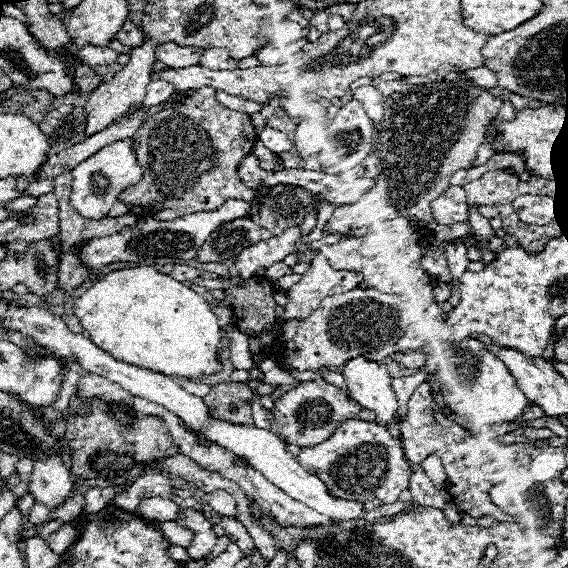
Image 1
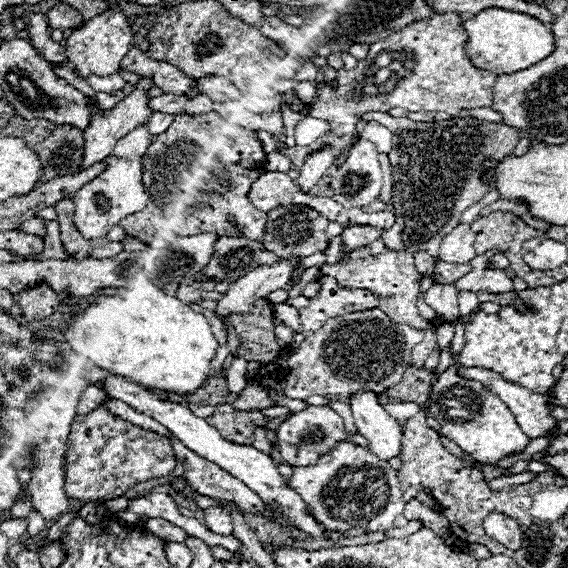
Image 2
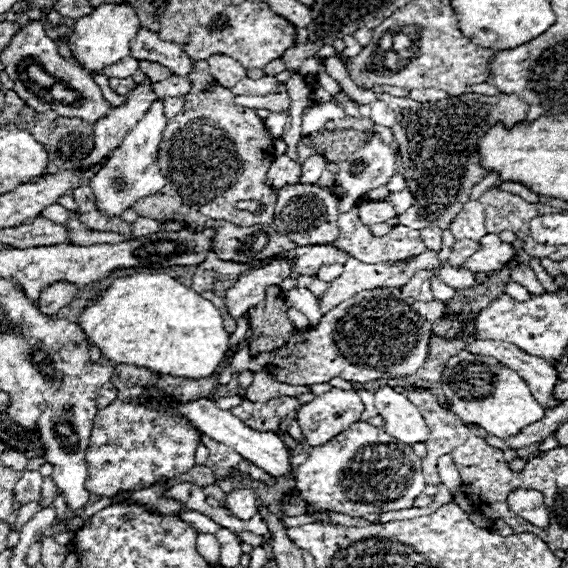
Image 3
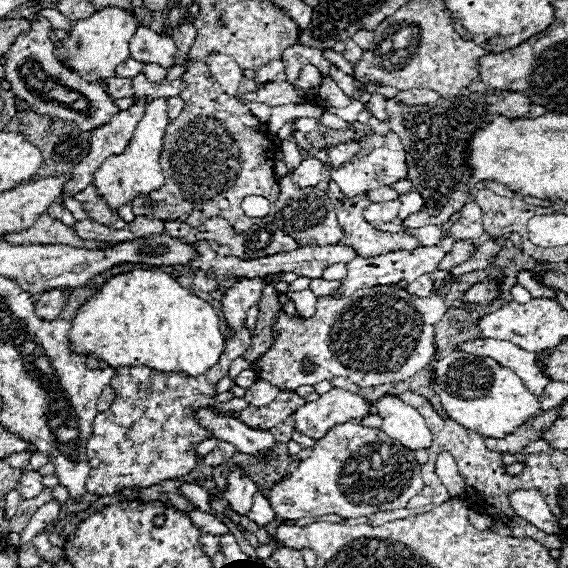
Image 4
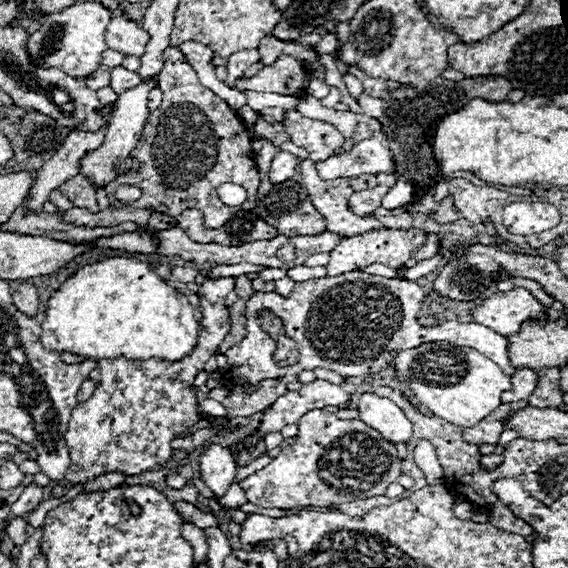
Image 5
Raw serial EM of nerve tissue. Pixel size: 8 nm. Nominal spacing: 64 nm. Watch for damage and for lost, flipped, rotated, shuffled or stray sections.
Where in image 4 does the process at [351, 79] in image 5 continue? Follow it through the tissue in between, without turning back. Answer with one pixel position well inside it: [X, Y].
[377, 104]

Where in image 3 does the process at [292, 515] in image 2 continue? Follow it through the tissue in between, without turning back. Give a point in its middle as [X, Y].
[265, 449]

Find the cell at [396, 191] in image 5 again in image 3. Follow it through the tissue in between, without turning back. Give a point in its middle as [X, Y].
[403, 200]

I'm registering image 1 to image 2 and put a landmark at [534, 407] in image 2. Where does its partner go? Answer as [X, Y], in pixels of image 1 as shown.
[529, 366]

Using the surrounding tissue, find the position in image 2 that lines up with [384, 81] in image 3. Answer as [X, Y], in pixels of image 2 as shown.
[379, 100]

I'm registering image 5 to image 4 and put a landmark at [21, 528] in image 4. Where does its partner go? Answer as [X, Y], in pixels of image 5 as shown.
[1, 518]

